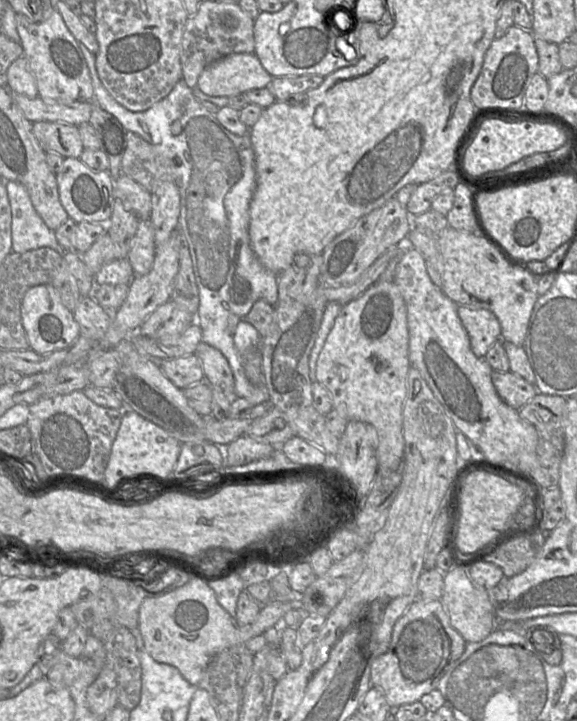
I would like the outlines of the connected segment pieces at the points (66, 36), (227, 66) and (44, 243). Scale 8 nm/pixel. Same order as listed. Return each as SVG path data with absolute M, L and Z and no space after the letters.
M53 7L50 17L44 22L33 23L24 14L15 15L16 28L20 36L23 57L36 80L38 97L47 101L71 103L74 101L93 101L93 87L89 69L80 48L80 43L68 30L61 14Z
M233 53L205 67L196 86L207 95L229 98L240 93L246 93L251 89L268 87L272 78L254 53Z
M5 181L5 187L7 190L12 215L12 252L24 253L41 247L48 247L64 257L68 251L57 242L54 231L47 227L42 218L34 209L26 188L22 184L14 181Z

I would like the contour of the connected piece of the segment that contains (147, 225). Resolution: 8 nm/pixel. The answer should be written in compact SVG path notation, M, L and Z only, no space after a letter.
M139 220L126 258L132 266L135 276L149 273L154 262L155 250L152 224L149 220Z

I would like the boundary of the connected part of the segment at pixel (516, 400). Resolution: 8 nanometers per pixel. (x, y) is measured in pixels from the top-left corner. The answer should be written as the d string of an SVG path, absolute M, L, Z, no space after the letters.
M493 371L492 382L500 398L518 410L538 394L533 384L510 371Z

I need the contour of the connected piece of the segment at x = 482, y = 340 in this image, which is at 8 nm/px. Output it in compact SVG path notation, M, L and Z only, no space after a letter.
M459 306L457 312L468 333L473 353L477 357L484 357L489 348L501 338L501 326L497 317L487 309L475 309L466 306Z

